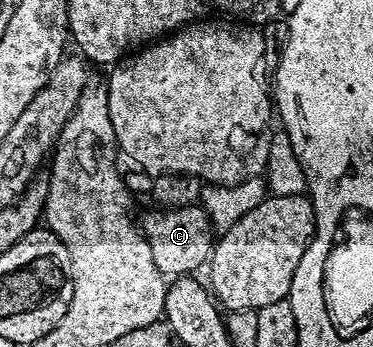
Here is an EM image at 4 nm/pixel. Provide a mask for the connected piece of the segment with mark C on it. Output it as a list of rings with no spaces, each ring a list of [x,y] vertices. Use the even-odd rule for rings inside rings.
[[[200,204],[188,205],[182,209],[154,208],[154,213],[149,213],[145,218],[140,218],[139,228],[149,240],[151,247],[151,259],[155,259],[155,267],[164,273],[166,278],[176,279],[186,275],[196,274],[197,268],[204,266],[209,260],[209,254],[213,251],[215,244],[215,230],[209,221],[209,216],[205,213]]]

